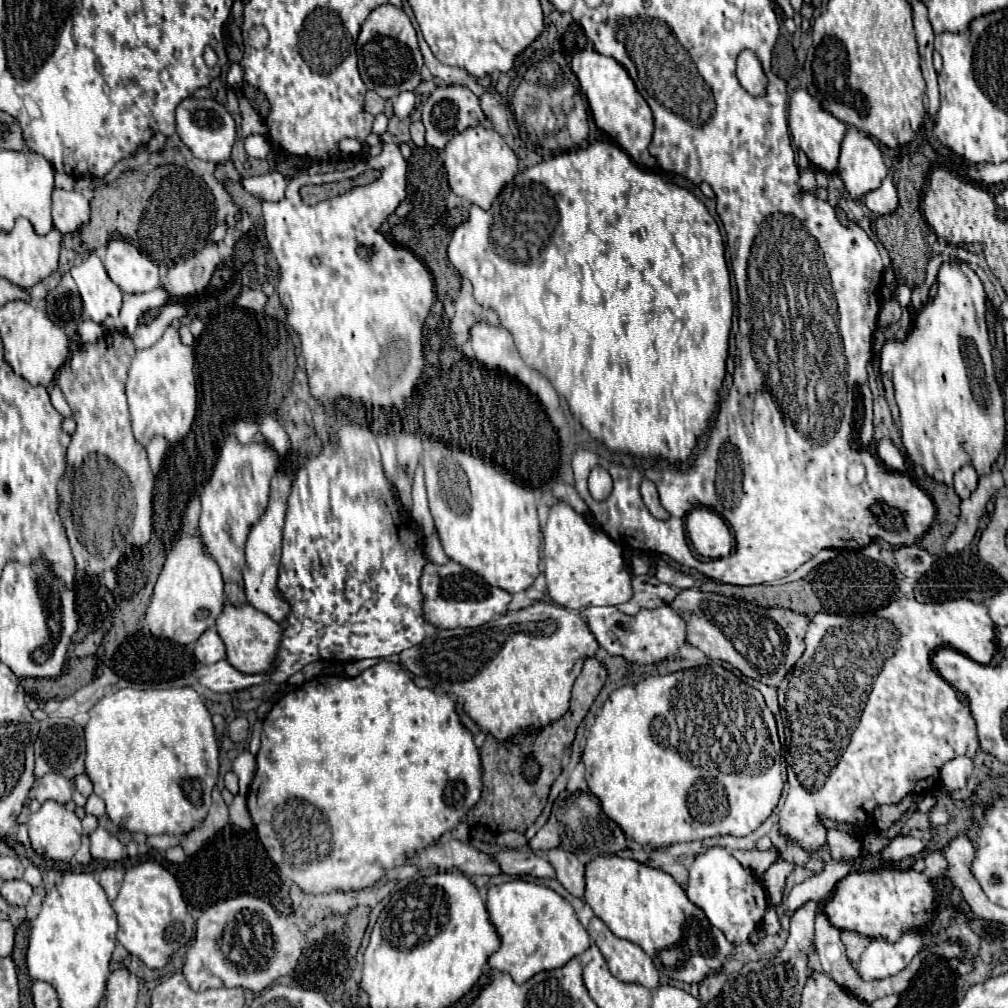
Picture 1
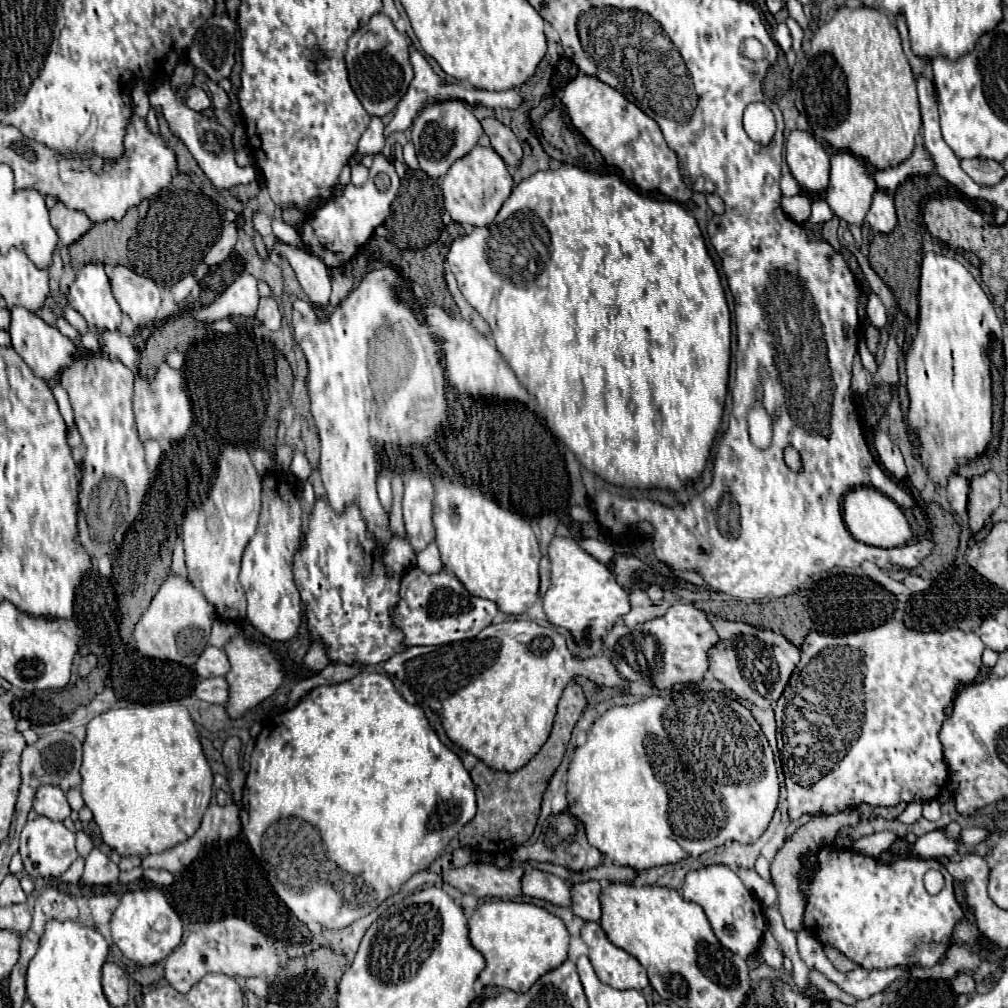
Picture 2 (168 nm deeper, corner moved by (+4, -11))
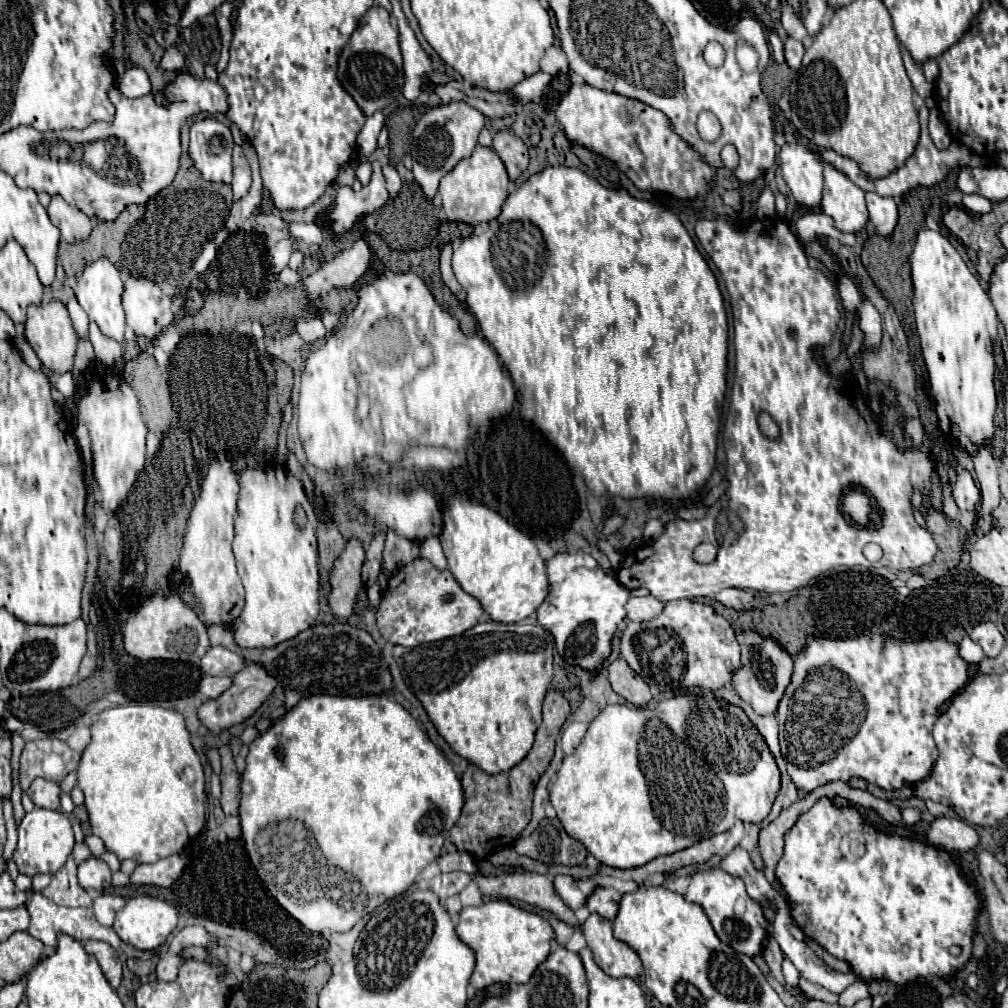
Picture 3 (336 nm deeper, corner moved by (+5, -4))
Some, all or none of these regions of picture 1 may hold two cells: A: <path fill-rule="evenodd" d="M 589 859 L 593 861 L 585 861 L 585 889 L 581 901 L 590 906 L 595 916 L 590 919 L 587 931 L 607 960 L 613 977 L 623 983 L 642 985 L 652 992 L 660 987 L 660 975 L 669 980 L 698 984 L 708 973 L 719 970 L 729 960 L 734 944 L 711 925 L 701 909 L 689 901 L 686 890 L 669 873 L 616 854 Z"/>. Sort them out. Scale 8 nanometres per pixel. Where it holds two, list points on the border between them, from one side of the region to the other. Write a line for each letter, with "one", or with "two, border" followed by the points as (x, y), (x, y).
A: two, border (595, 916), (616, 936), (634, 942), (650, 958), (660, 974)

